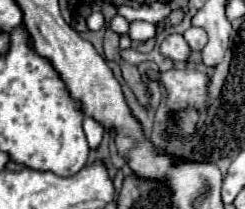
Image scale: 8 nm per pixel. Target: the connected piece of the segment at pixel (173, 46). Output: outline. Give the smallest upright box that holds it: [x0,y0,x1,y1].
[162,33,190,61]

